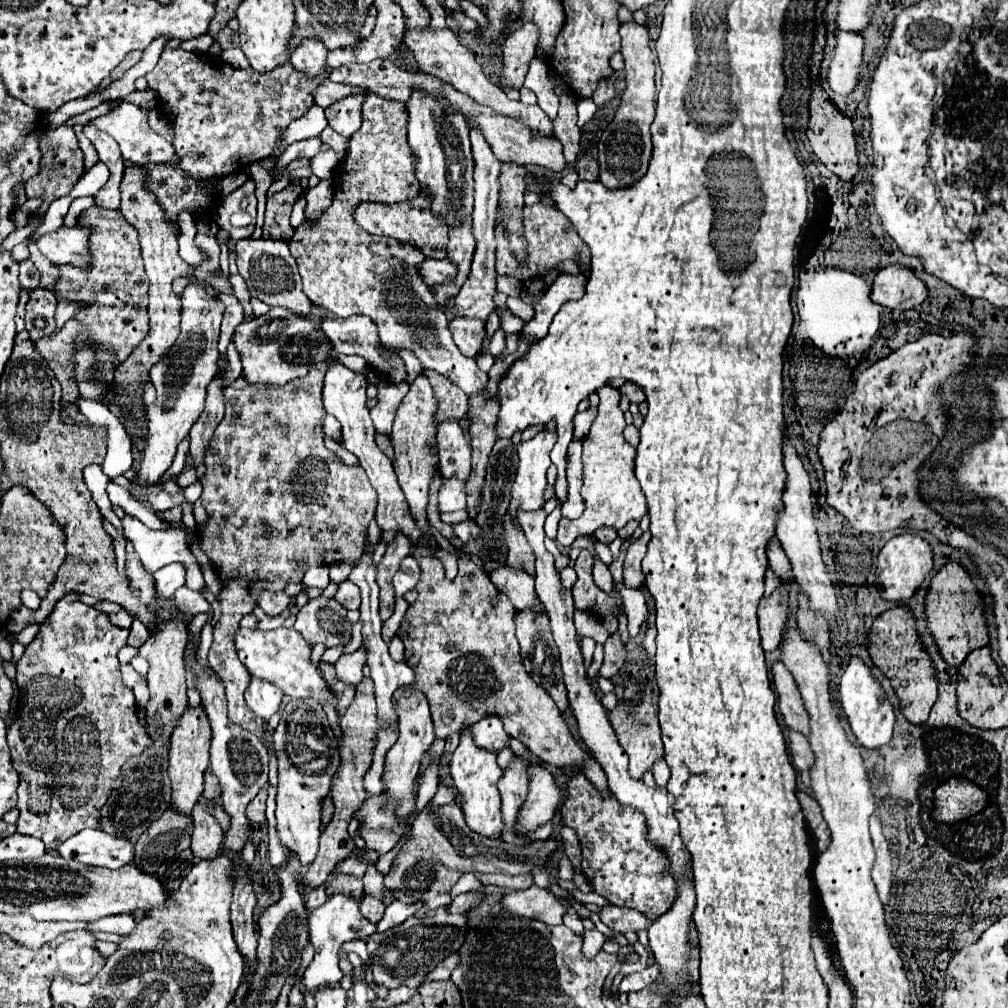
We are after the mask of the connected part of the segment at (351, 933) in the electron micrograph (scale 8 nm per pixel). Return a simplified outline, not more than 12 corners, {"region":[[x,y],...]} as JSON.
{"region":[[335,893],[309,915],[315,959],[307,989],[339,985],[339,947],[365,941],[377,925],[359,899]]}

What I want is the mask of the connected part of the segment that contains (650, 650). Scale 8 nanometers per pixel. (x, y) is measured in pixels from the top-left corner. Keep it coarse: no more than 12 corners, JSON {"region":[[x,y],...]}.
{"region":[[655,627],[645,633],[643,647],[649,659],[655,659]]}

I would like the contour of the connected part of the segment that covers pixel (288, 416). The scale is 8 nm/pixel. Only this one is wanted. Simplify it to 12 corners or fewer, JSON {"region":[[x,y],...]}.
{"region":[[329,363],[223,391],[201,549],[209,665],[261,737],[235,631],[297,563],[355,565],[377,507],[323,445]]}

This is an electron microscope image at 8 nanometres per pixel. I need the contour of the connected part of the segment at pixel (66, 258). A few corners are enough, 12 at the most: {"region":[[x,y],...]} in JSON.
{"region":[[59,227],[37,239],[57,265],[91,269],[89,227]]}

